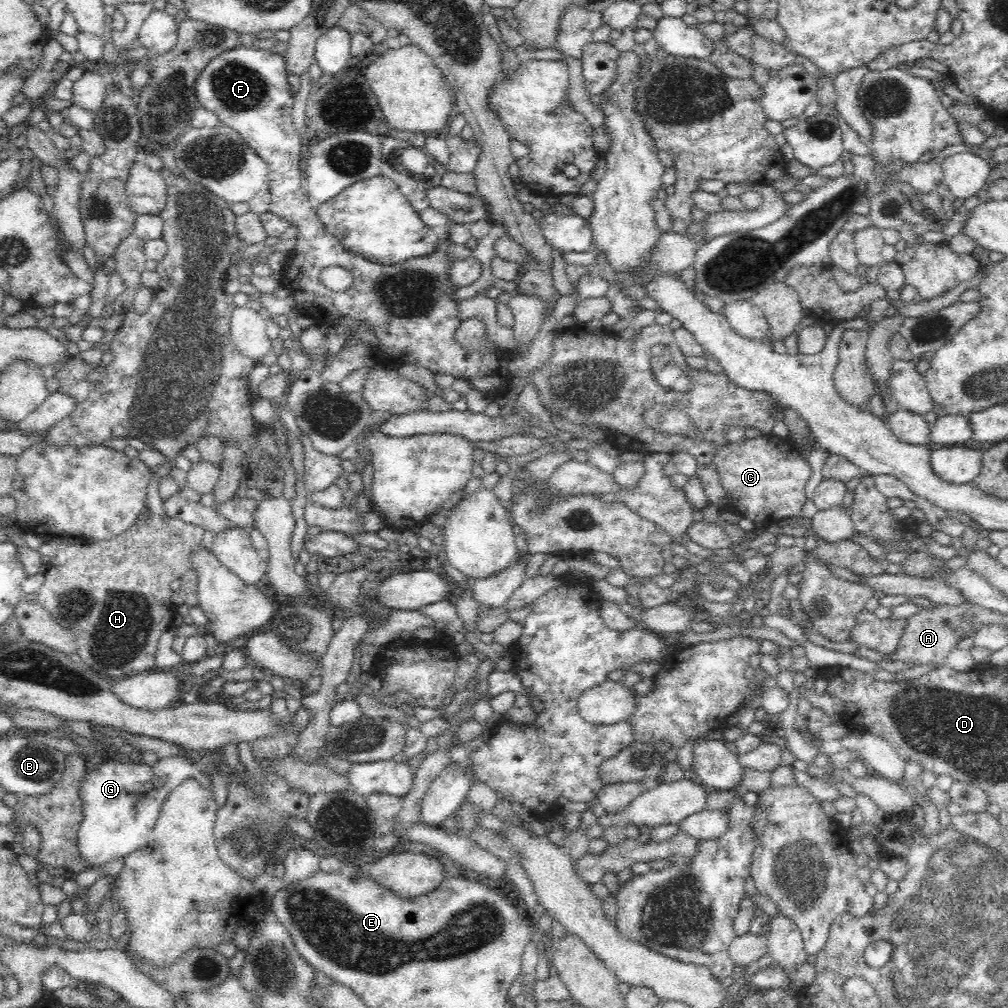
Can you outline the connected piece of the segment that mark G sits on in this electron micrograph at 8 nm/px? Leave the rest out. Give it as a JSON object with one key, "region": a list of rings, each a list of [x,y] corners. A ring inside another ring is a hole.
{"region":[[[112,756],[89,770],[81,786],[85,802],[84,818],[78,833],[79,852],[86,863],[99,866],[117,858],[125,858],[148,844],[160,806],[172,790],[187,778],[202,778],[204,766],[198,770],[190,761],[178,757],[162,759],[154,766],[145,763],[121,763]]]}

